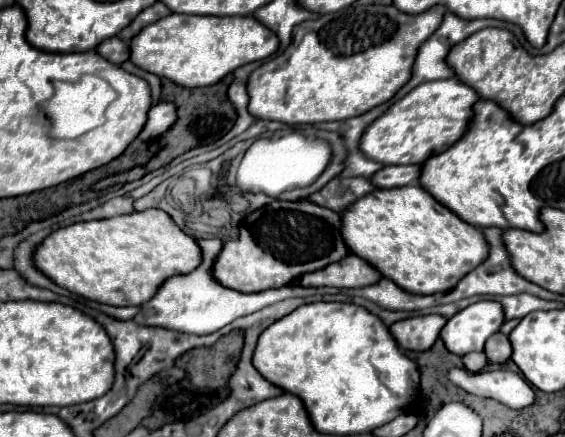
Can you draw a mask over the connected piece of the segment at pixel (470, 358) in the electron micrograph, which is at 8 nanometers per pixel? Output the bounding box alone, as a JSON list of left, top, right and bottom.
[462,353,488,371]

